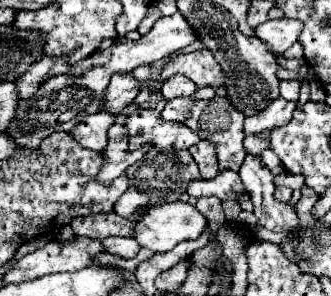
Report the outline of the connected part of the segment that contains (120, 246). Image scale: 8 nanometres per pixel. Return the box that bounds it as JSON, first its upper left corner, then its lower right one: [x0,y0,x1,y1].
[103,238,141,258]

